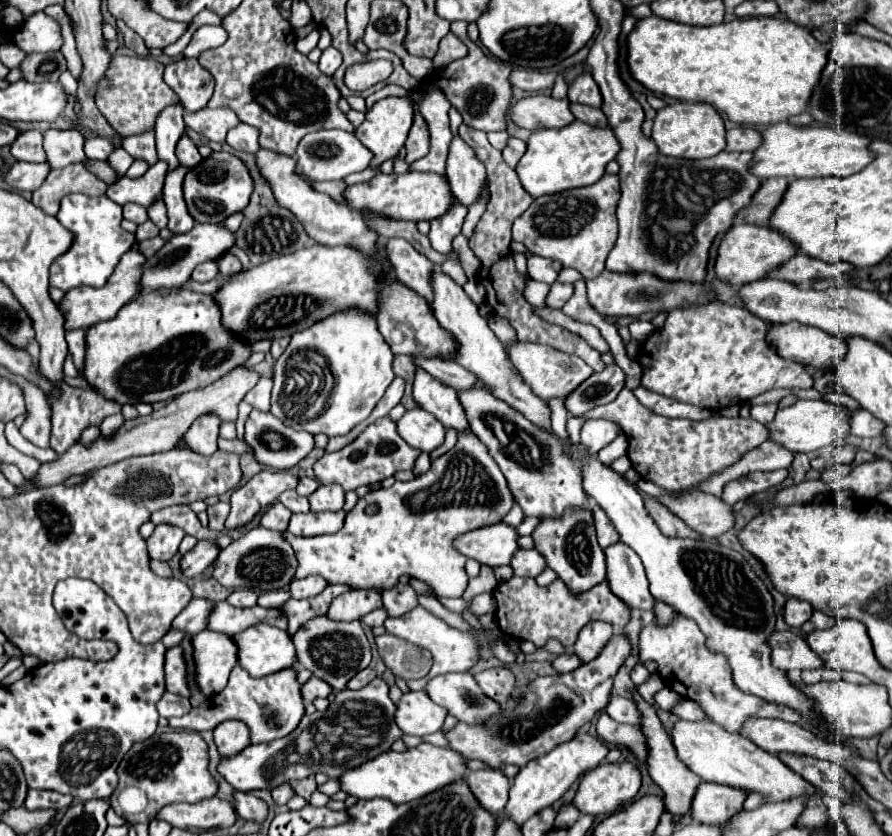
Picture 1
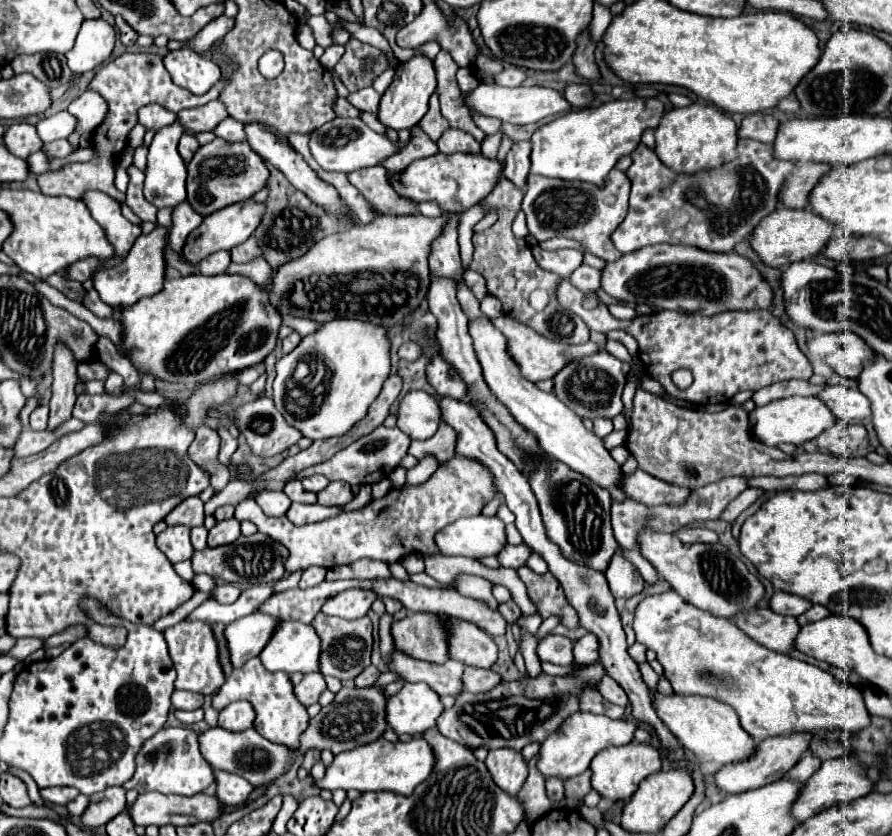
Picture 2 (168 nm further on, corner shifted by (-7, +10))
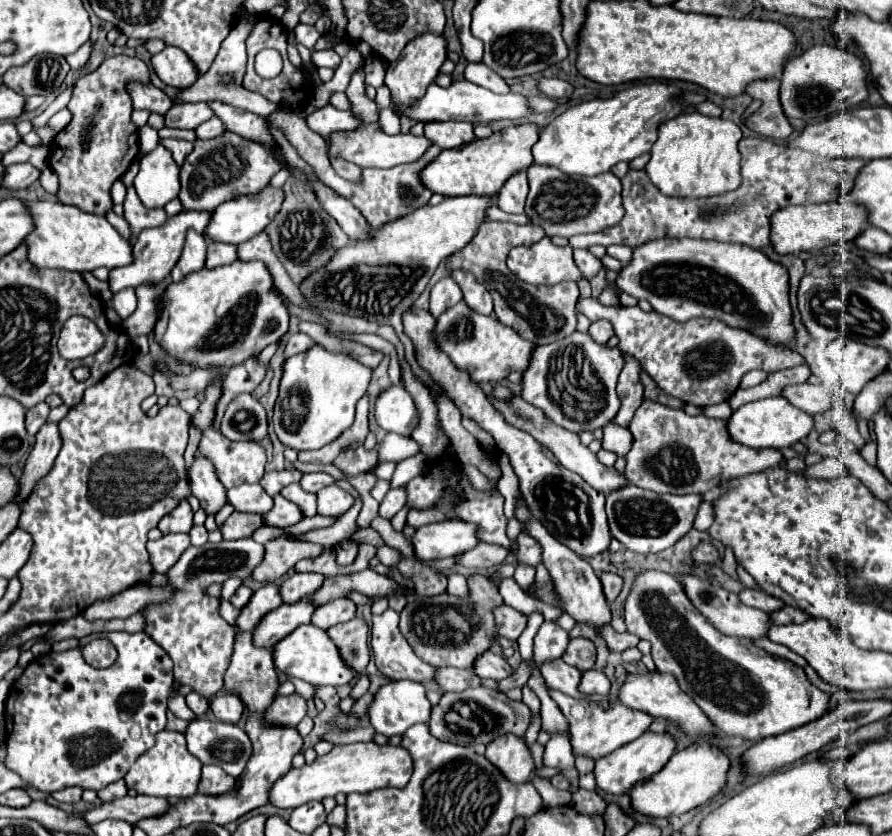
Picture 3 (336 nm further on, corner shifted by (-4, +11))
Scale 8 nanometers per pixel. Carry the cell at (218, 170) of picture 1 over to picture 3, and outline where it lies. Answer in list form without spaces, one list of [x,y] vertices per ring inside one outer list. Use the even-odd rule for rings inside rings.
[[[223,132],[211,140],[197,140],[193,152],[185,158],[181,166],[181,192],[179,200],[187,210],[207,210],[213,212],[219,204],[243,196],[261,192],[269,180],[281,170],[277,152],[259,142],[247,140],[233,132]]]

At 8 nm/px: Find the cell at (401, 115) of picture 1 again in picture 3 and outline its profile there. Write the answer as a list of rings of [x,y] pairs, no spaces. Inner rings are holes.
[[[423,32],[417,38],[413,38],[401,52],[399,60],[393,62],[387,70],[385,76],[385,84],[389,86],[391,94],[393,94],[393,102],[395,104],[411,104],[411,100],[421,98],[425,88],[437,78],[441,64],[447,58],[447,40],[443,34],[435,34],[435,32]]]

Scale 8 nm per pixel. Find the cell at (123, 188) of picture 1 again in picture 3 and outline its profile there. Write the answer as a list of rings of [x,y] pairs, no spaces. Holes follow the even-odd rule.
[[[145,124],[143,128],[139,128],[139,148],[141,152],[151,152],[159,142],[159,136],[157,136],[157,130],[151,128],[149,124]]]

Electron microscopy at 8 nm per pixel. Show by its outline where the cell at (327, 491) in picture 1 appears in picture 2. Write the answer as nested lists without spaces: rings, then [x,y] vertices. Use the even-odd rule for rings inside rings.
[[[332,481],[326,489],[322,489],[318,493],[318,503],[320,505],[346,505],[354,499],[352,491],[350,491],[350,485],[344,483],[344,481]]]

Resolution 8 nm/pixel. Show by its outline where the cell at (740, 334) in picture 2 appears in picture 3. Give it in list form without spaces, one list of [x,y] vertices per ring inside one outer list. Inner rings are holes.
[[[583,298],[577,302],[577,310],[583,312],[591,322],[595,320],[609,320],[613,324],[615,336],[619,338],[619,348],[627,354],[631,354],[635,360],[639,360],[641,368],[653,378],[653,382],[669,396],[679,398],[685,404],[693,406],[711,406],[729,400],[729,396],[739,388],[741,376],[749,370],[765,370],[765,372],[777,372],[785,368],[793,368],[803,364],[805,360],[791,348],[773,348],[771,344],[765,344],[759,336],[753,336],[751,332],[745,332],[741,328],[731,328],[721,320],[709,320],[709,318],[695,318],[689,322],[675,322],[667,316],[661,316],[657,312],[643,312],[639,306],[603,306],[597,298]]]

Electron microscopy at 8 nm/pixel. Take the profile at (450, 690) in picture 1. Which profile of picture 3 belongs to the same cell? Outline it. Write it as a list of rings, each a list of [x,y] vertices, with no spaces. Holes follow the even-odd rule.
[[[389,608],[383,614],[373,616],[371,634],[371,648],[379,672],[391,680],[407,678],[415,682],[433,682],[433,672],[437,668],[415,656],[399,632],[399,614],[395,610]]]

